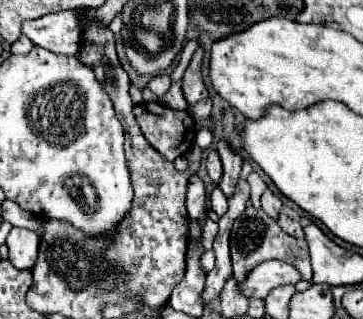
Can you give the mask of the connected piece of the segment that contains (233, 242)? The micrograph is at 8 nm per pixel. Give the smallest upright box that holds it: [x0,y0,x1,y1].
[230,206,313,282]

